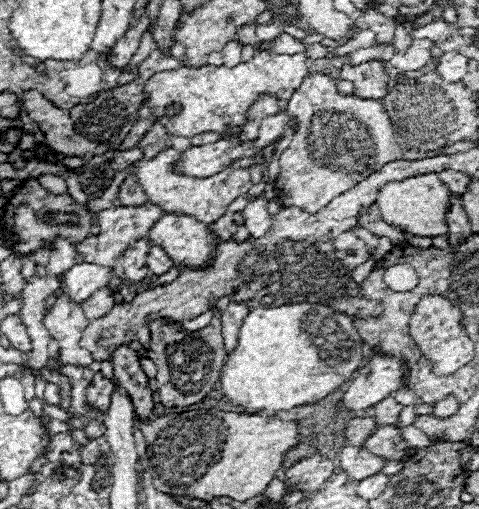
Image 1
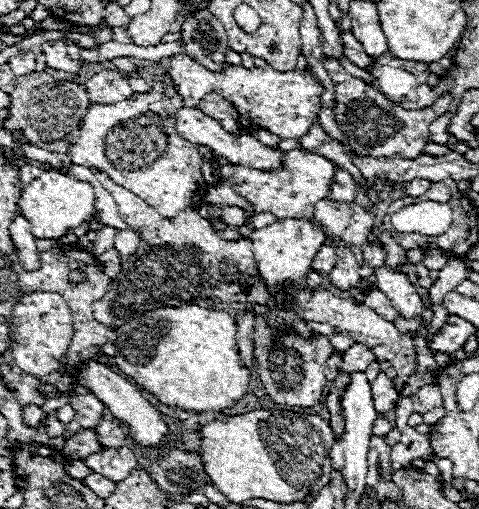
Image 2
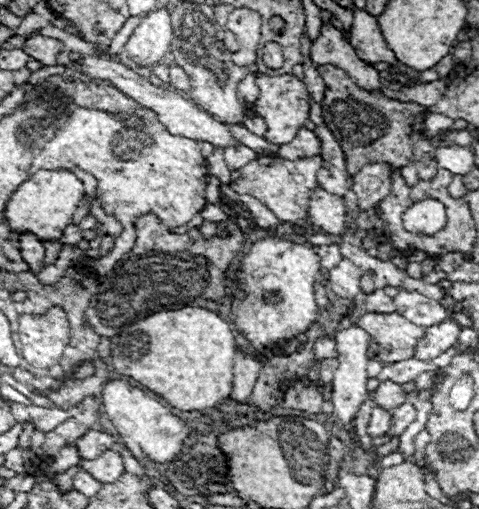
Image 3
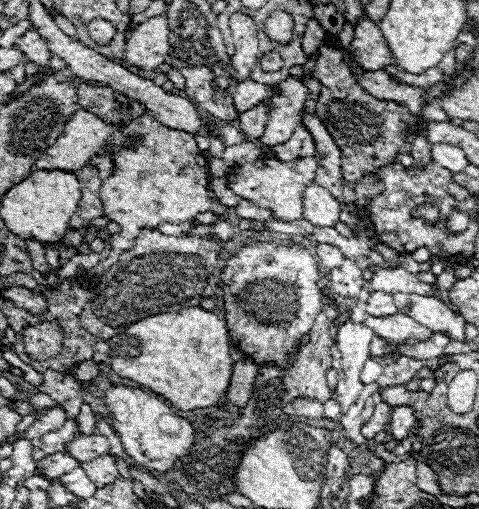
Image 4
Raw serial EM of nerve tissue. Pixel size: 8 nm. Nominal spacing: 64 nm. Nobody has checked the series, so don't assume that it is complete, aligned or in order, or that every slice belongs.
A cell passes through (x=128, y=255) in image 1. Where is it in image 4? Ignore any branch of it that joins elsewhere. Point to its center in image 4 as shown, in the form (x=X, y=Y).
(x=348, y=281)

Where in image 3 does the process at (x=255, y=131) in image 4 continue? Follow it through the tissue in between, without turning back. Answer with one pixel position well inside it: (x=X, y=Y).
(x=255, y=124)

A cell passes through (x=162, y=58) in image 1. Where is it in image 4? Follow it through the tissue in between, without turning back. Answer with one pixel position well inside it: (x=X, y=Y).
(x=371, y=131)

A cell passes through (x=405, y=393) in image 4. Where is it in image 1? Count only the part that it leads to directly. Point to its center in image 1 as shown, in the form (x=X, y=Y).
(x=98, y=393)

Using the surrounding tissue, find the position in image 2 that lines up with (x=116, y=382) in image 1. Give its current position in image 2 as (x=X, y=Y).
(x=362, y=382)

